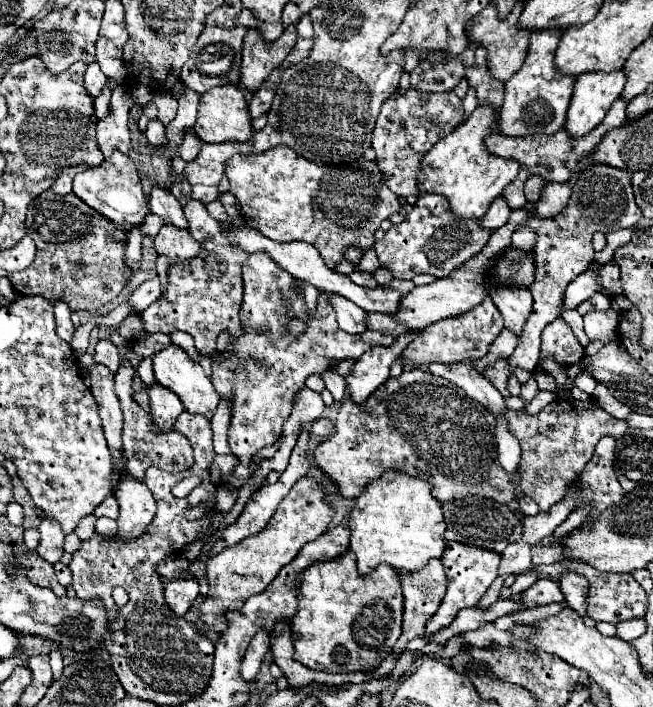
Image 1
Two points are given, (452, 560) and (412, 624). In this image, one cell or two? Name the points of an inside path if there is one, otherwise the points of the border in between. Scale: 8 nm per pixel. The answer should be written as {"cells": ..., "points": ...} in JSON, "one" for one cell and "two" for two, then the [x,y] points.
{"cells":"two","points":[[422,637],[425,632],[425,625],[441,606],[447,590],[448,579],[440,558]]}

